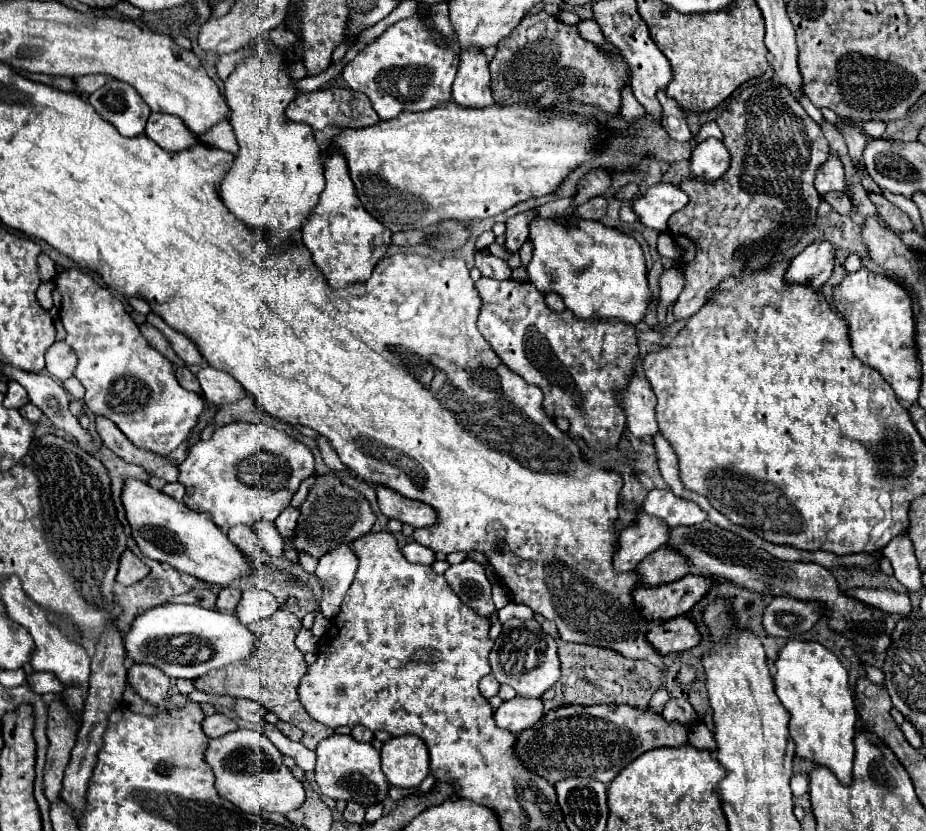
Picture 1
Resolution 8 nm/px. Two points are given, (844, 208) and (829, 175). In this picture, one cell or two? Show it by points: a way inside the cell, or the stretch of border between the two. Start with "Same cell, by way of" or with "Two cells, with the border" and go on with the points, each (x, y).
Two cells, with the border (821, 197), (824, 196), (824, 194), (827, 194), (828, 192), (845, 192)

